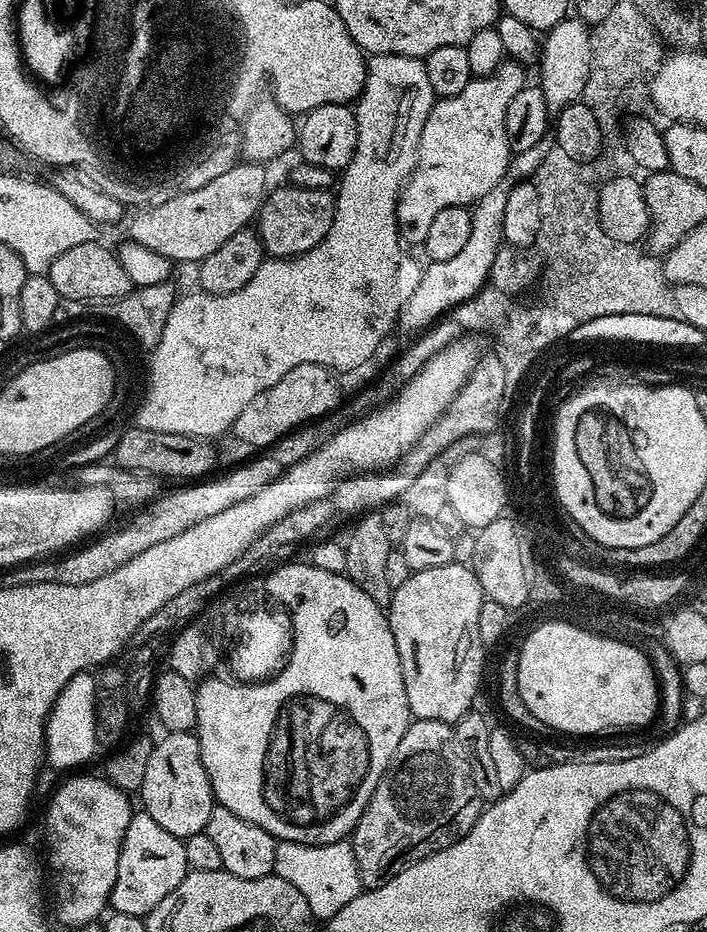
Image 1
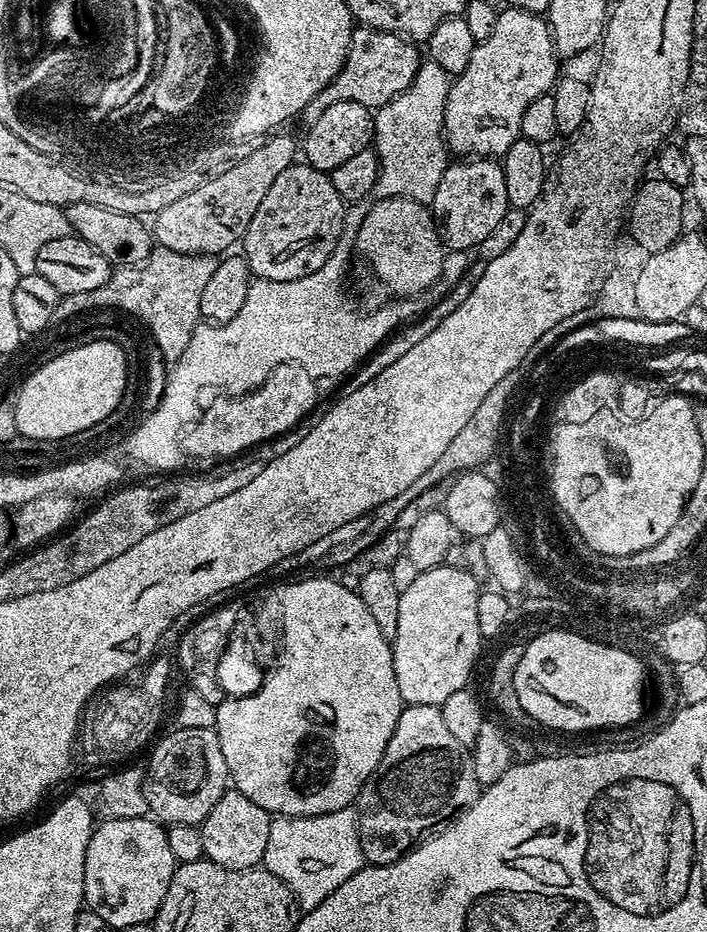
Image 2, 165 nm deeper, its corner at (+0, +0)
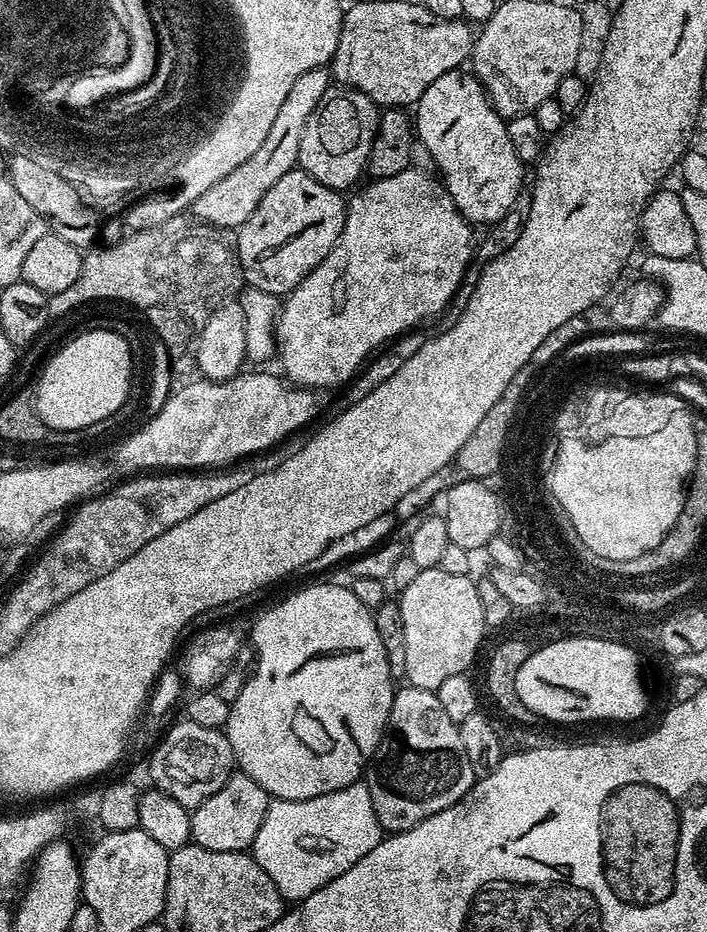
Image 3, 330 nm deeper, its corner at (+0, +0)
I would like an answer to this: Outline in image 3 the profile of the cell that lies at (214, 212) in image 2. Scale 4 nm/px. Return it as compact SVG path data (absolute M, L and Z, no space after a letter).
M327 67L306 70L306 74L298 77L286 94L286 102L278 106L278 114L270 126L270 134L266 134L265 140L258 146L258 151L250 158L246 158L246 162L242 162L238 170L230 170L226 178L214 182L214 186L210 186L210 190L206 190L202 198L193 202L191 211L195 219L206 224L215 224L217 228L225 230L239 230L246 222L246 218L254 214L258 202L266 198L266 190L270 190L270 186L274 186L274 182L278 182L282 174L291 172L297 167L302 146L302 130L306 130L310 114L314 114L318 102L333 84Z

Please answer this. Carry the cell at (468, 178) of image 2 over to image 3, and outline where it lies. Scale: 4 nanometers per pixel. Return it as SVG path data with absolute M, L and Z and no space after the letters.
M471 71L447 72L442 74L442 78L437 78L430 82L430 86L426 86L426 94L422 94L422 98L414 105L414 131L419 143L428 151L431 163L436 163L435 171L442 177L444 189L448 191L450 198L454 198L454 206L458 206L469 224L491 226L511 211L515 199L526 188L526 164L518 158L514 142L510 142L505 117L494 110L479 78Z

